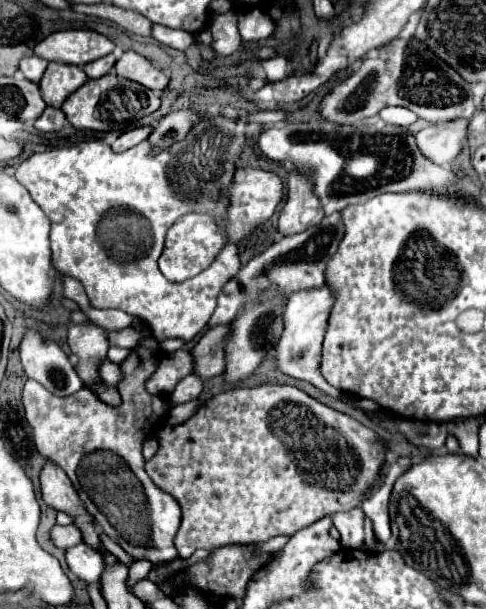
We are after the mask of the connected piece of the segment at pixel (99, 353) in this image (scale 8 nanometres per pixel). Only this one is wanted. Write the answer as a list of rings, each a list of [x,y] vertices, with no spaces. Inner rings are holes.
[[[73,324],[68,327],[68,345],[77,363],[74,368],[84,386],[102,382],[100,364],[106,360],[109,343],[106,331],[98,325]]]

